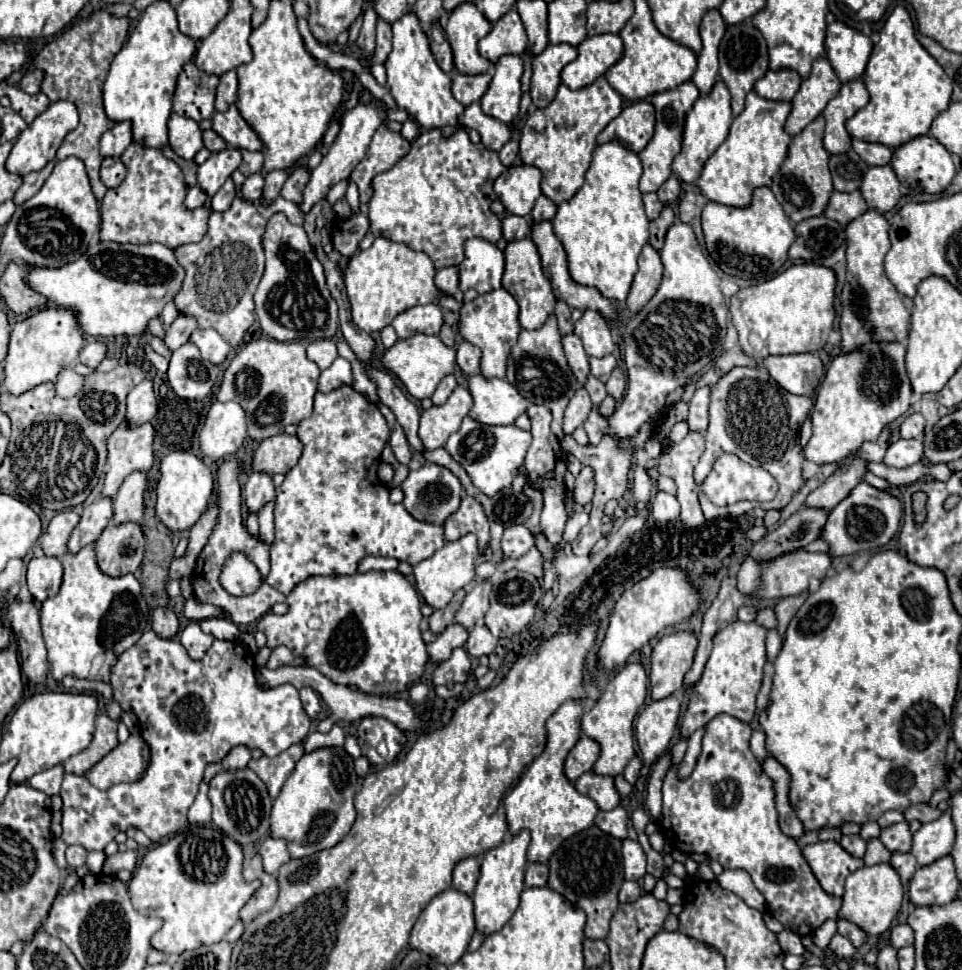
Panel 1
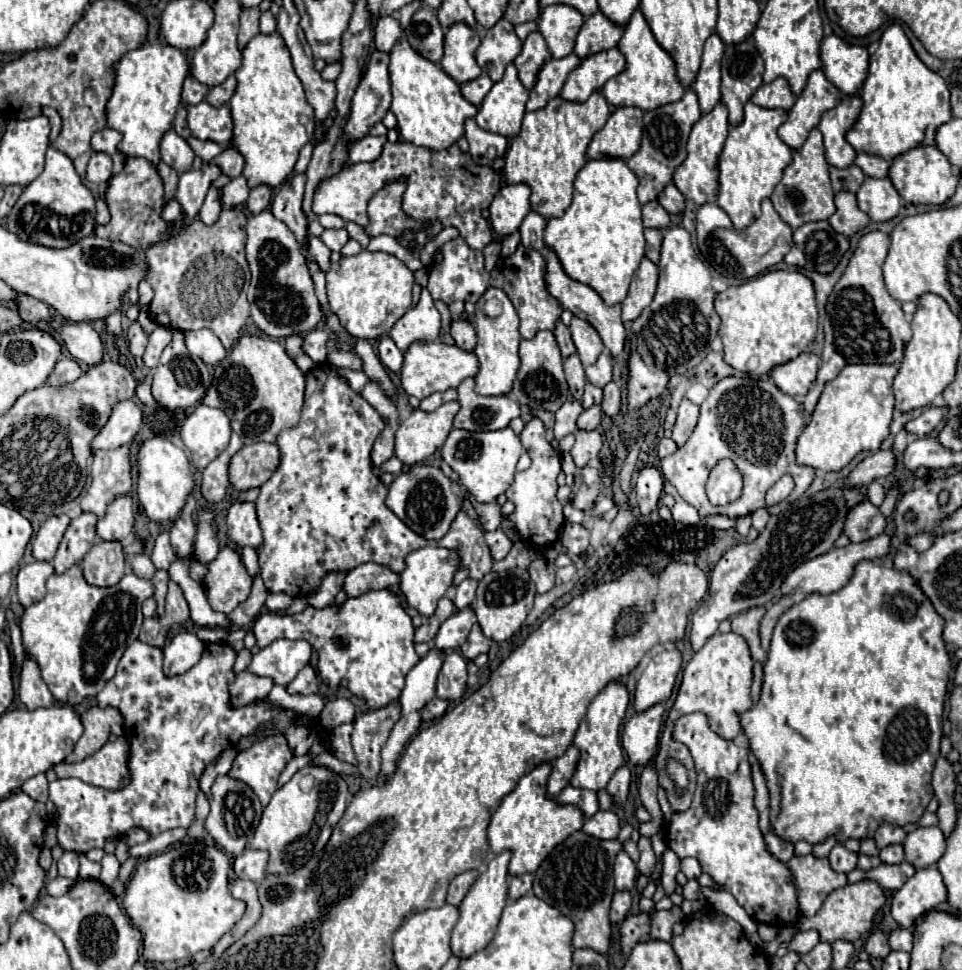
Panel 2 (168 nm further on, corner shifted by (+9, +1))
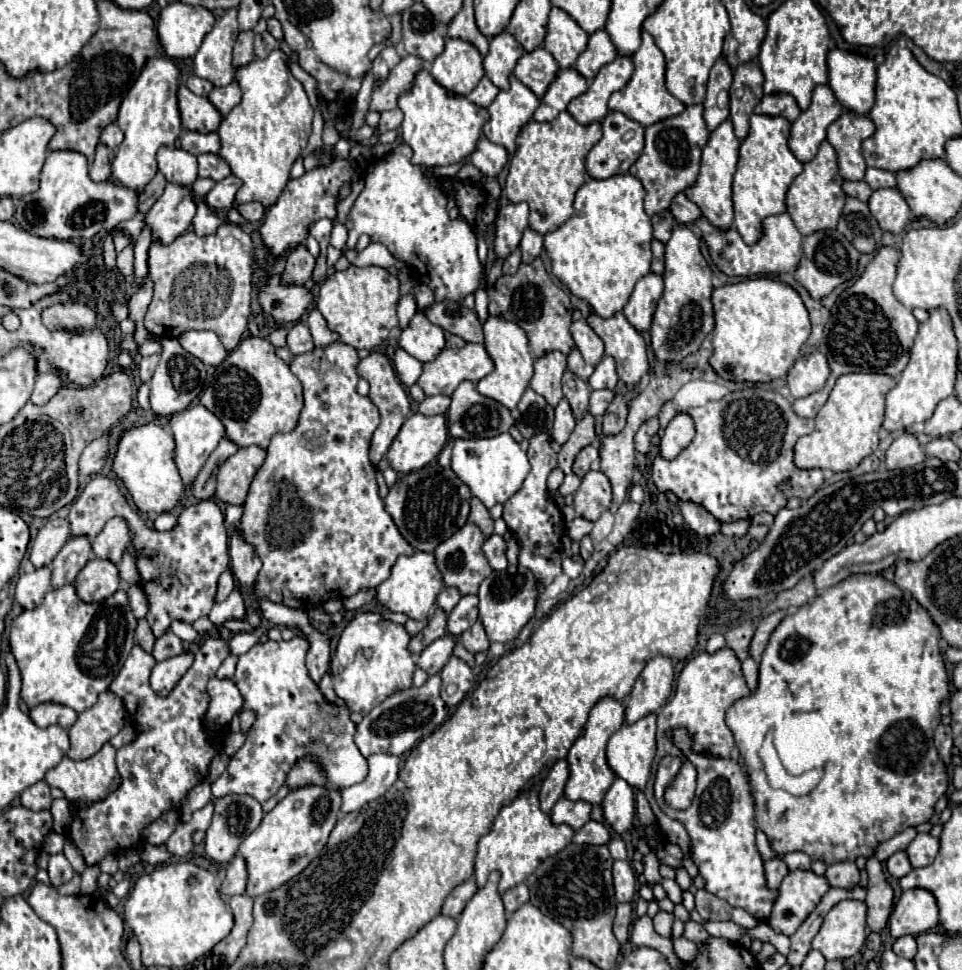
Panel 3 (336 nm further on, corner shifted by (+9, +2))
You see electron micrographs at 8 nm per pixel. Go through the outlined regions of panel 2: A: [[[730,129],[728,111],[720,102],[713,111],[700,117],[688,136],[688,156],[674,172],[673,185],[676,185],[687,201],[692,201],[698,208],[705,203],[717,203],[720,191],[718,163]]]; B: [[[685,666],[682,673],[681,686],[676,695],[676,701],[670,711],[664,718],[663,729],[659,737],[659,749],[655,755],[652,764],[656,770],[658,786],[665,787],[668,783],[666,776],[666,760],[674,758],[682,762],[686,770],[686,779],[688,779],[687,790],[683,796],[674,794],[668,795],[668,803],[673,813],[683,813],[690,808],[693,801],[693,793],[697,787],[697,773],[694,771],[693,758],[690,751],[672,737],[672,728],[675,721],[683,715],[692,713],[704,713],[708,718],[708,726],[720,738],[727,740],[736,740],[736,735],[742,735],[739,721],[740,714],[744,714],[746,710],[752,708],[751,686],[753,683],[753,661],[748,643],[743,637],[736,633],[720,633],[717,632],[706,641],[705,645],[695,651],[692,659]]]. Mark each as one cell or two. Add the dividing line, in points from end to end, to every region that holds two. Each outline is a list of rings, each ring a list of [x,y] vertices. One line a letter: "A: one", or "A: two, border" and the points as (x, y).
A: one
B: one

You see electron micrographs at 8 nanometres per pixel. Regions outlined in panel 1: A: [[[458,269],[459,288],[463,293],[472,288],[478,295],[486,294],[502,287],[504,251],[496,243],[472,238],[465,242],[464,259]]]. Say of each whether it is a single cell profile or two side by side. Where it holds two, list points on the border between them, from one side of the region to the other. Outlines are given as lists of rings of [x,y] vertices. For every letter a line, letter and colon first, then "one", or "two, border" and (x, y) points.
A: one

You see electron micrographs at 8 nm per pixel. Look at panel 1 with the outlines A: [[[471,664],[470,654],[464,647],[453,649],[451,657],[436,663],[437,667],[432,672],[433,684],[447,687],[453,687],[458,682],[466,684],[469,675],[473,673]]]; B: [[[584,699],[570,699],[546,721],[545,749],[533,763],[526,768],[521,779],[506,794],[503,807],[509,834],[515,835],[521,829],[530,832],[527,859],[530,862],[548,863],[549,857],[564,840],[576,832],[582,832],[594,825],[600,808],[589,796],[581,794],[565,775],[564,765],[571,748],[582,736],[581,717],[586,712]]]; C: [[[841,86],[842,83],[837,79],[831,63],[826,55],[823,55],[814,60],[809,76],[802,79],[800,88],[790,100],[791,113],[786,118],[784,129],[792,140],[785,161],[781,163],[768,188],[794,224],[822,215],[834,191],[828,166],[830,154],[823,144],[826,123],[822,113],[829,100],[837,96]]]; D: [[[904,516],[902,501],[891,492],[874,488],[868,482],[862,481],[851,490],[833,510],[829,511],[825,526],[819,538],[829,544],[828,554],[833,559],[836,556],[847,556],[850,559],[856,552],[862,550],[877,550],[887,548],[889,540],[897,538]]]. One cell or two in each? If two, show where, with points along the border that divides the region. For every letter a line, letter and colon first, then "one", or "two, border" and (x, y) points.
A: one
B: one
C: two, border (821, 115), (817, 115), (792, 137)
D: one

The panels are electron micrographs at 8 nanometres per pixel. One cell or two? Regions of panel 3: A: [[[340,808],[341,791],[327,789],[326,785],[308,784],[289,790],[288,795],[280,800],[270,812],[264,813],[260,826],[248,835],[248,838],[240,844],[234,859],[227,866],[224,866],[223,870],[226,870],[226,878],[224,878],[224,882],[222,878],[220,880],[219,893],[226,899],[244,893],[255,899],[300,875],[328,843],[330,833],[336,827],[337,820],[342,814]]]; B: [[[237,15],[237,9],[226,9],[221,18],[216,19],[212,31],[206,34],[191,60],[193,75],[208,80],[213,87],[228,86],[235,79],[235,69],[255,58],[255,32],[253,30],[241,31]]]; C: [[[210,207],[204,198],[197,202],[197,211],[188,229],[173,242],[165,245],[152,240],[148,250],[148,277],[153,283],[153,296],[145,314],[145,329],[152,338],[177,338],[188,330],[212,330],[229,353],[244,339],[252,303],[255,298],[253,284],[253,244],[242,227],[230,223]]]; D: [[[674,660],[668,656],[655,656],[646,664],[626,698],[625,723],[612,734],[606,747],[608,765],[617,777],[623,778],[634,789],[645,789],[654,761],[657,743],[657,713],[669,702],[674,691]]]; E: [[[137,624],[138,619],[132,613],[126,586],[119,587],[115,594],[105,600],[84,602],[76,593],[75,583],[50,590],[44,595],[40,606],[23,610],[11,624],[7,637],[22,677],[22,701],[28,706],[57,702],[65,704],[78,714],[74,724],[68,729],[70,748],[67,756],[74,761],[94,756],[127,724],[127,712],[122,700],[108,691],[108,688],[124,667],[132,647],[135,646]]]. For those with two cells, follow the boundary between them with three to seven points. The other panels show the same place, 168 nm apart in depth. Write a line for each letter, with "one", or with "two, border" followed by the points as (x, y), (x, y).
A: two, border (236, 853), (245, 861), (247, 868), (245, 892)
B: two, border (241, 31), (232, 46), (232, 64), (236, 67)
C: two, border (224, 219), (214, 232), (203, 236), (199, 235), (191, 227)
D: two, border (656, 713), (648, 713), (636, 721), (625, 723)
E: two, border (107, 691), (102, 692), (91, 705), (78, 715)

